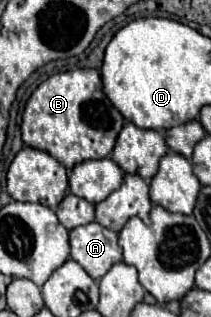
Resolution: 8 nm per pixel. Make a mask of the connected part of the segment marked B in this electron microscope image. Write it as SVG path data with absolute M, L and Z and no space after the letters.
M74 69L48 77L28 99L22 117L22 139L28 147L56 157L66 169L82 161L104 159L124 127L124 117L102 91L102 79L96 69Z

